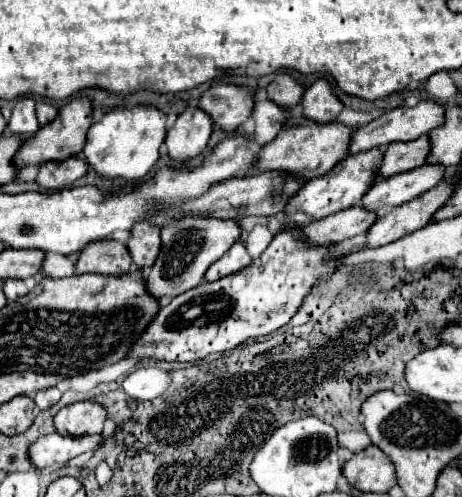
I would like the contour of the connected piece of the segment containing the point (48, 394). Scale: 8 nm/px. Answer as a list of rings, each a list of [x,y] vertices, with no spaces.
[[[51,386],[51,388],[39,390],[39,392],[35,394],[35,406],[37,406],[39,410],[47,410],[49,406],[57,404],[59,398],[61,398],[61,392],[59,392],[55,386]]]

